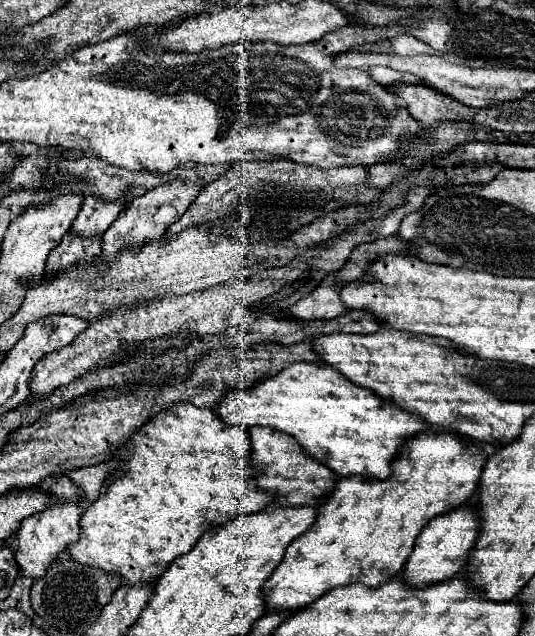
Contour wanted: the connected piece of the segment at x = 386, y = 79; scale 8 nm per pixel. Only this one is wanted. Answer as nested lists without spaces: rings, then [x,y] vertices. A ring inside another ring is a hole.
[[[372,67],[370,69],[370,75],[374,81],[382,83],[382,85],[390,85],[394,81],[404,81],[404,83],[420,83],[420,85],[426,85],[426,81],[410,75],[410,73],[398,73],[398,71],[392,71],[392,69],[386,69],[386,67]]]

